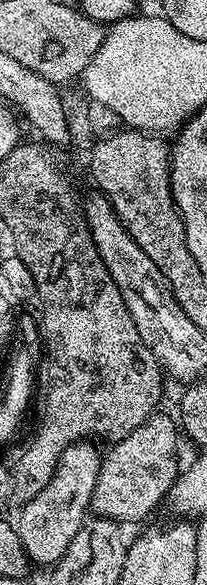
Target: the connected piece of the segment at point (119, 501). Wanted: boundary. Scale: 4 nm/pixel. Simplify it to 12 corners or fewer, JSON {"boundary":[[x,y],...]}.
{"boundary":[[145,419],[102,457],[90,506],[138,523],[180,474],[177,422]]}

